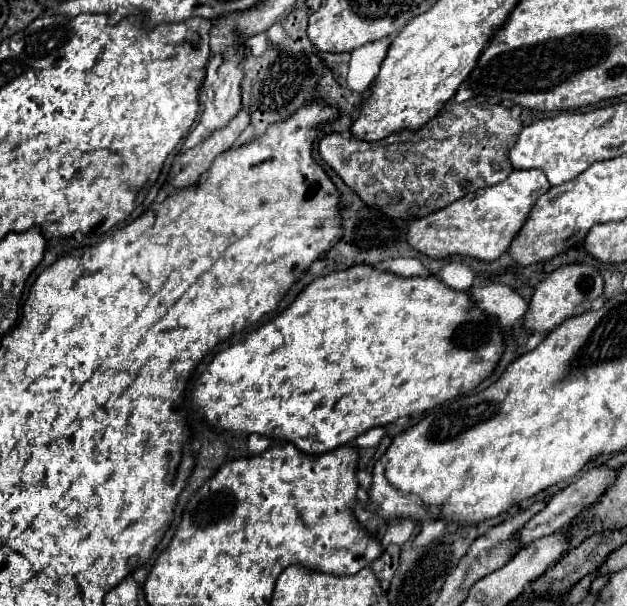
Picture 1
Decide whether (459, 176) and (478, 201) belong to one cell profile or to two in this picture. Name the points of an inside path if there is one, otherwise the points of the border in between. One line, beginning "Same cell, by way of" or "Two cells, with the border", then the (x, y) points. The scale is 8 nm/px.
Two cells, with the border (447, 206), (459, 200), (462, 196), (466, 196), (466, 194), (500, 184)

